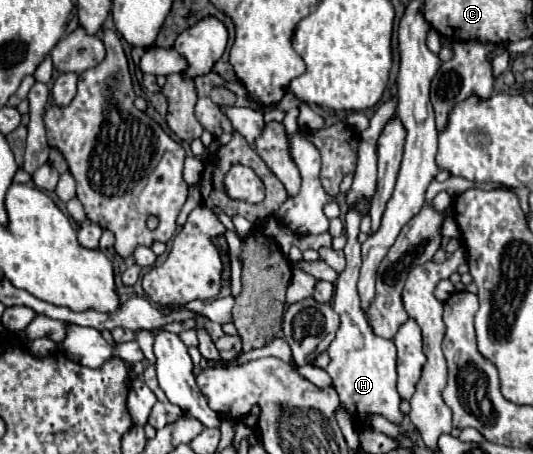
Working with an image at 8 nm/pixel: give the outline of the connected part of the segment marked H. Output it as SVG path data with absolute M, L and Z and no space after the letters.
M351 207L345 215L344 231L347 235L347 245L343 252L347 257L347 267L343 273L339 273L335 285L335 295L331 301L331 307L341 317L341 327L337 331L337 337L333 339L333 343L327 349L331 361L325 367L325 371L333 379L333 387L335 387L337 395L341 399L341 407L349 411L355 429L363 429L363 425L367 425L365 417L369 413L381 413L383 417L387 417L391 423L397 423L397 425L403 421L403 413L399 409L401 397L395 387L397 385L397 371L395 371L397 355L395 355L393 341L381 339L373 333L373 329L369 327L369 321L363 315L361 305L359 305L357 282L362 265L362 255L358 235L362 217L361 211L355 211Z

